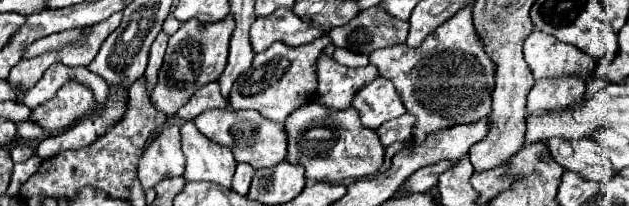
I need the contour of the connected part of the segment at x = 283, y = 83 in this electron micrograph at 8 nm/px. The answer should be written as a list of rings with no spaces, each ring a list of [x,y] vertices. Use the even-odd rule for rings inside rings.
[[[323,35],[307,46],[287,46],[283,42],[271,44],[265,52],[255,54],[255,60],[247,72],[239,76],[235,88],[231,90],[231,108],[233,110],[259,110],[265,118],[273,122],[285,122],[291,112],[315,98],[315,56],[329,46],[331,40]]]

